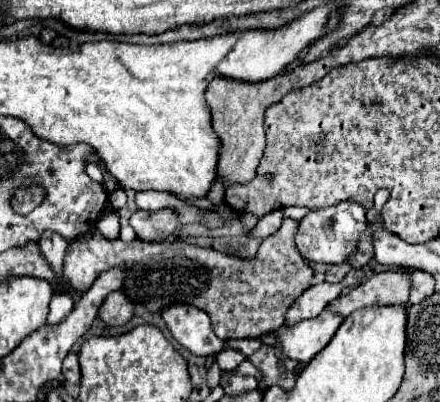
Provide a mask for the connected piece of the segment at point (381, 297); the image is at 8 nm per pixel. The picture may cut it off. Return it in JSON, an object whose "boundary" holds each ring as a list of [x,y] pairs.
{"boundary":[[[383,271],[357,285],[351,293],[337,297],[327,309],[341,315],[351,315],[357,309],[371,305],[403,305],[409,299],[409,273]]]}

